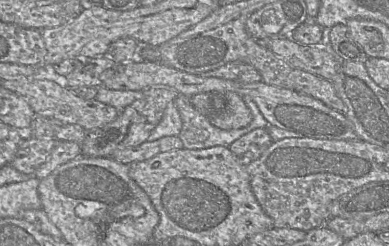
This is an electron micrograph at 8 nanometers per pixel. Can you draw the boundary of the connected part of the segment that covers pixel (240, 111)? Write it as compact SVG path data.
M234 92L224 95L225 105L217 113L206 116L210 123L223 130L241 129L250 124L252 113L243 97Z

